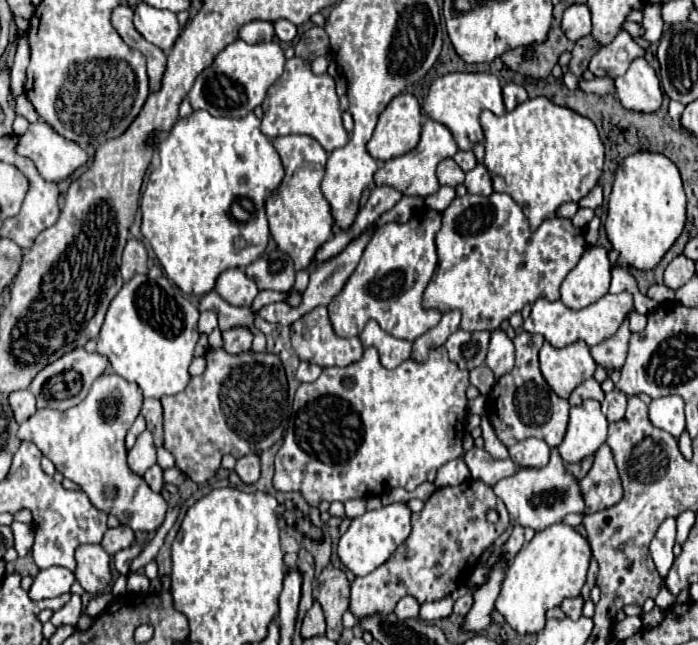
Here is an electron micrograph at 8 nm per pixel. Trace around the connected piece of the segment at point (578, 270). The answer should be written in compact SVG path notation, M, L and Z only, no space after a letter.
M599 245L589 247L577 267L561 283L561 301L569 309L583 309L599 301L609 291L611 263Z

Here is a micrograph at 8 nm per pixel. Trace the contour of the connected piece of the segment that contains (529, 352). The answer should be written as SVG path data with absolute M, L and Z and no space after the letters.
M521 331L515 337L517 361L513 371L503 375L489 393L487 415L499 441L505 447L511 447L517 441L525 441L529 437L537 437L543 439L553 449L565 437L565 429L569 423L569 403L567 399L561 399L553 393L553 389L545 383L539 371L539 349L543 341L545 339L541 335L531 335L527 331Z

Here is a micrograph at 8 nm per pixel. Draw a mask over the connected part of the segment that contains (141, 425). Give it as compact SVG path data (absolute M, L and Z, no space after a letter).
M139 415L137 419L135 419L135 423L131 425L131 429L129 429L129 433L127 433L127 449L131 449L133 445L135 445L135 439L137 439L137 435L139 433L143 433L145 431L145 419Z

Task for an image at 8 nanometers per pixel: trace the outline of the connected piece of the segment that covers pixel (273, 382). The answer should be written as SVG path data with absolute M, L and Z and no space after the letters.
M211 349L205 357L207 369L203 375L193 377L185 391L161 399L165 411L165 449L173 453L177 467L195 483L211 479L221 467L221 457L225 453L239 459L247 453L261 453L269 449L283 435L283 411L287 405L287 379L277 355L253 351L229 355L225 349Z

